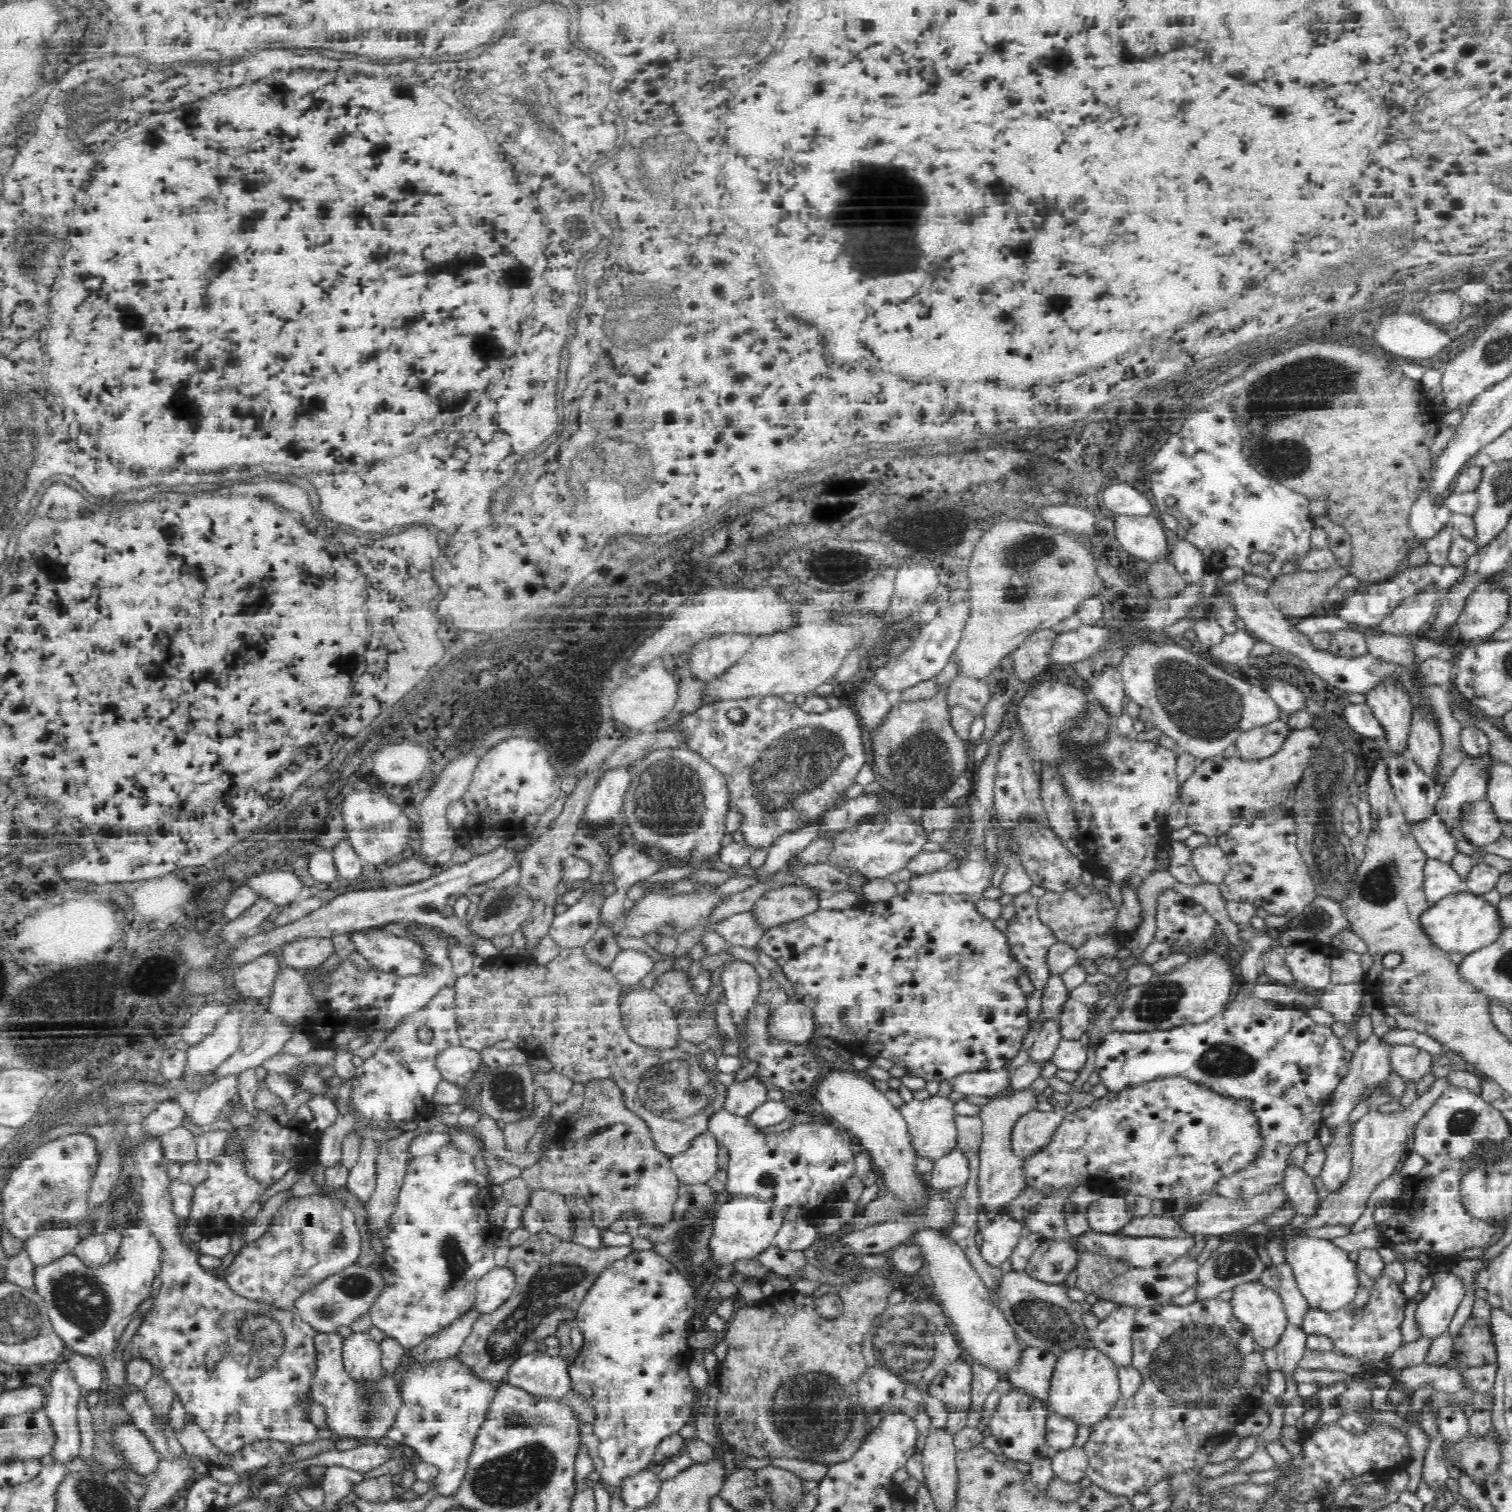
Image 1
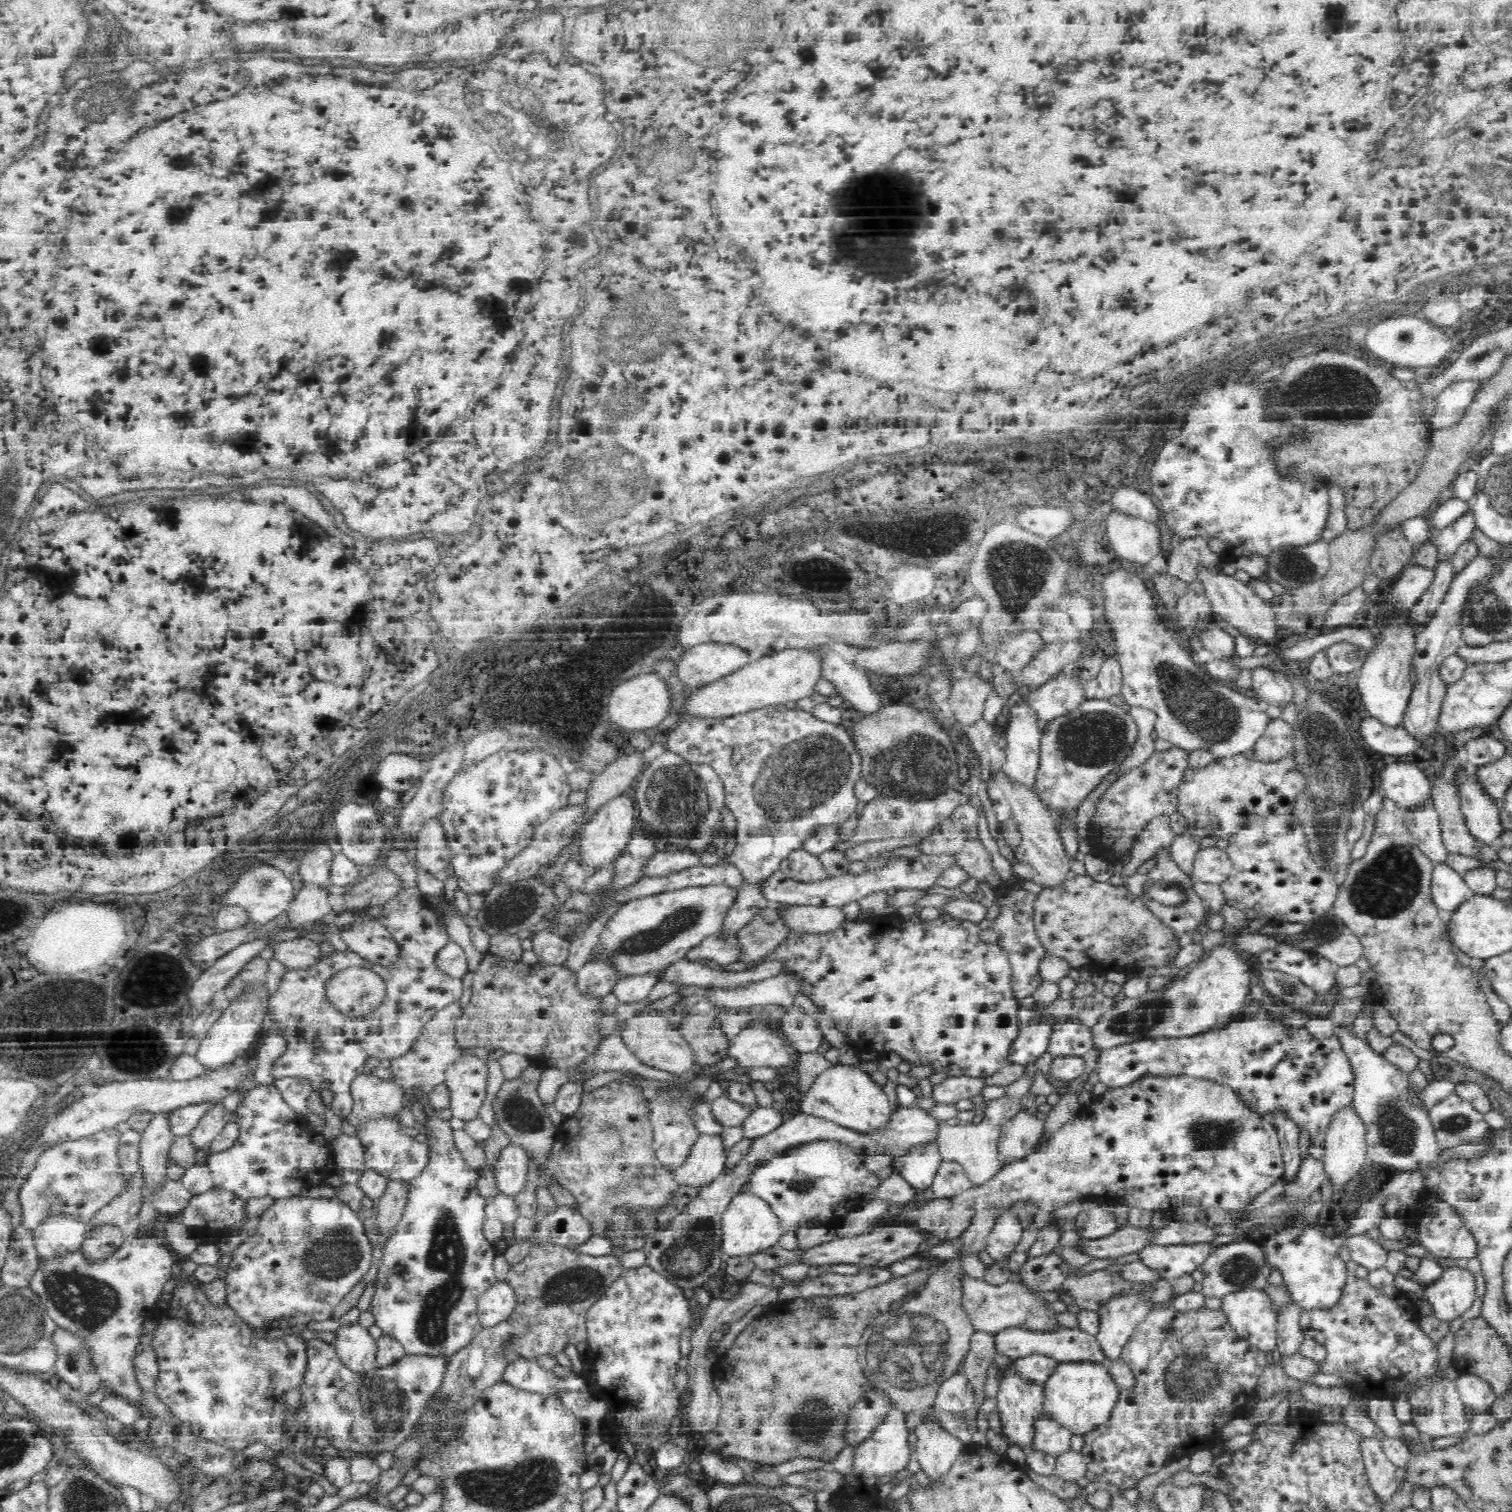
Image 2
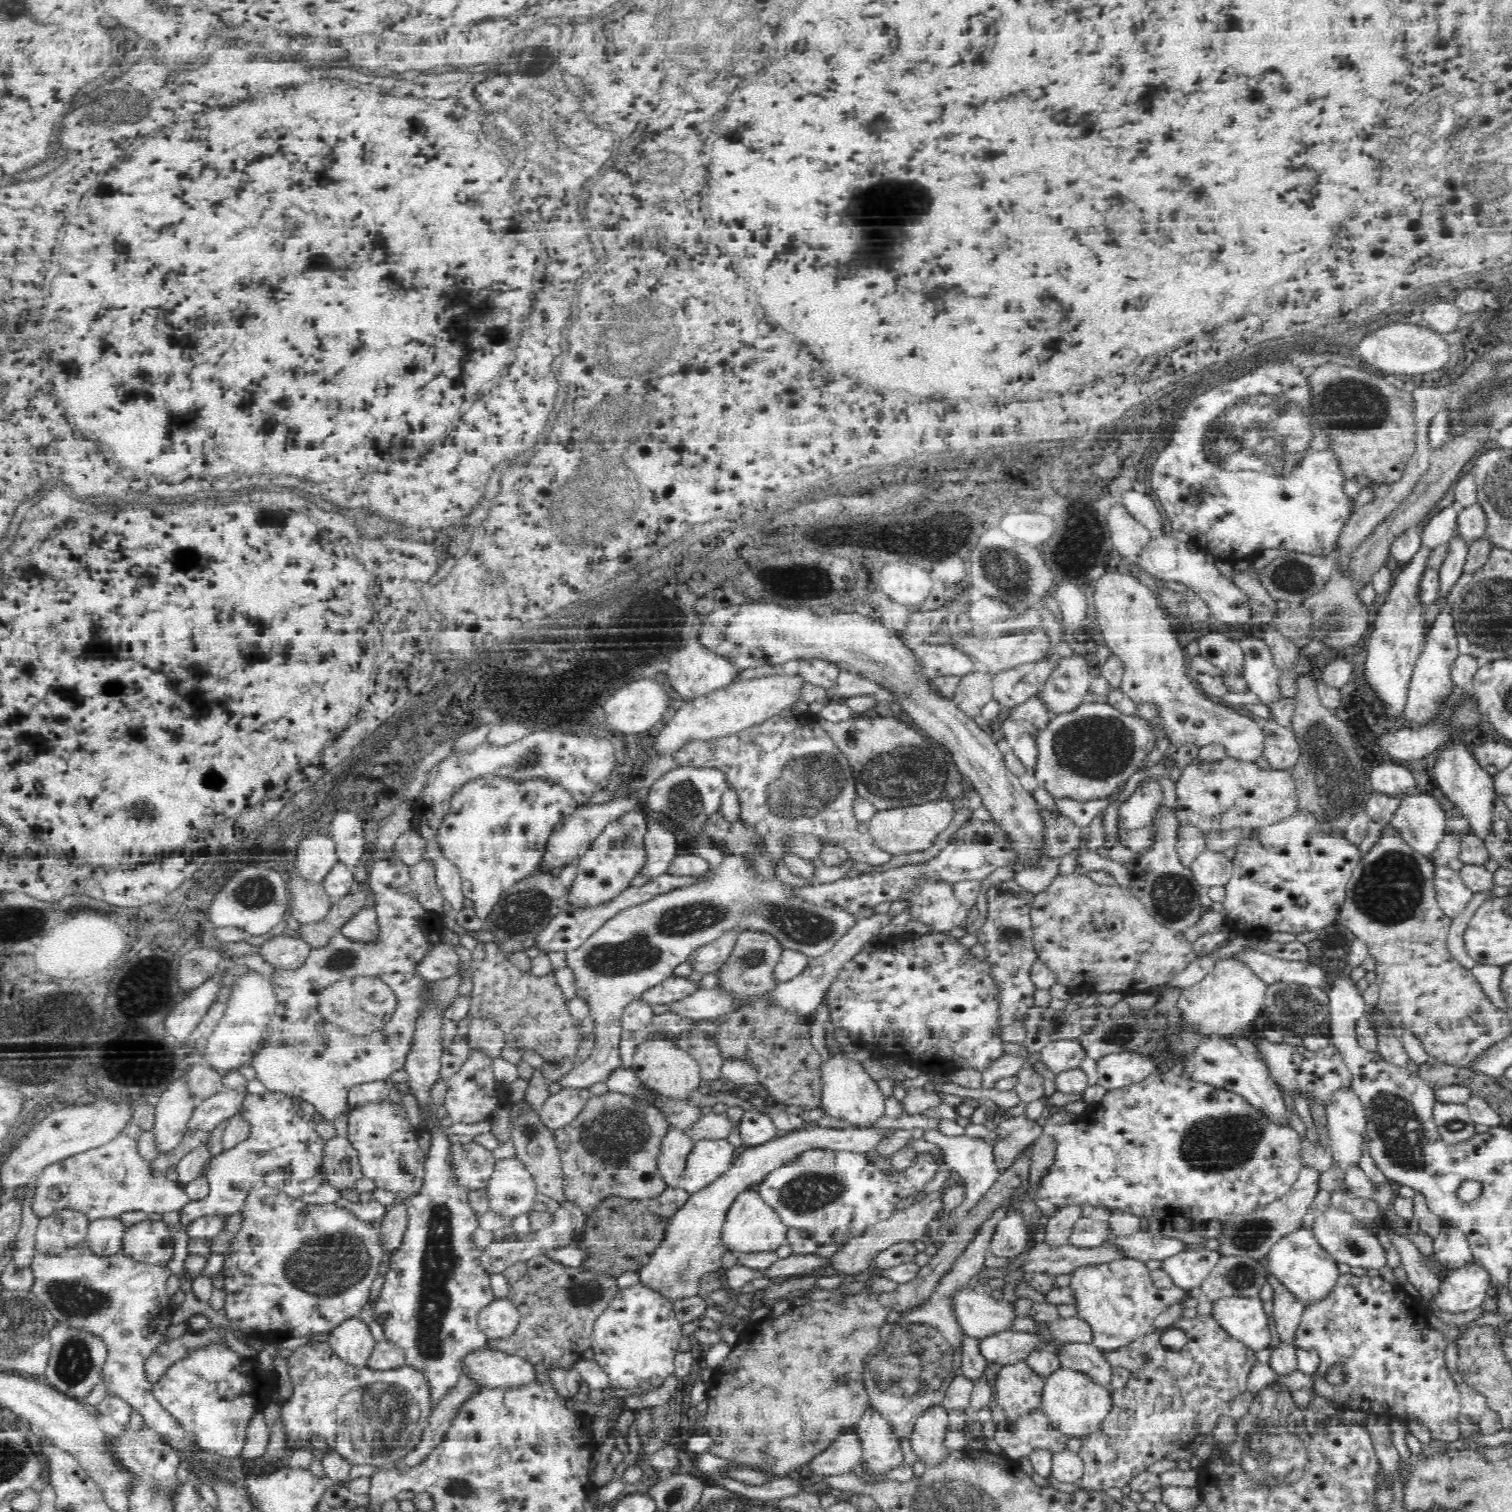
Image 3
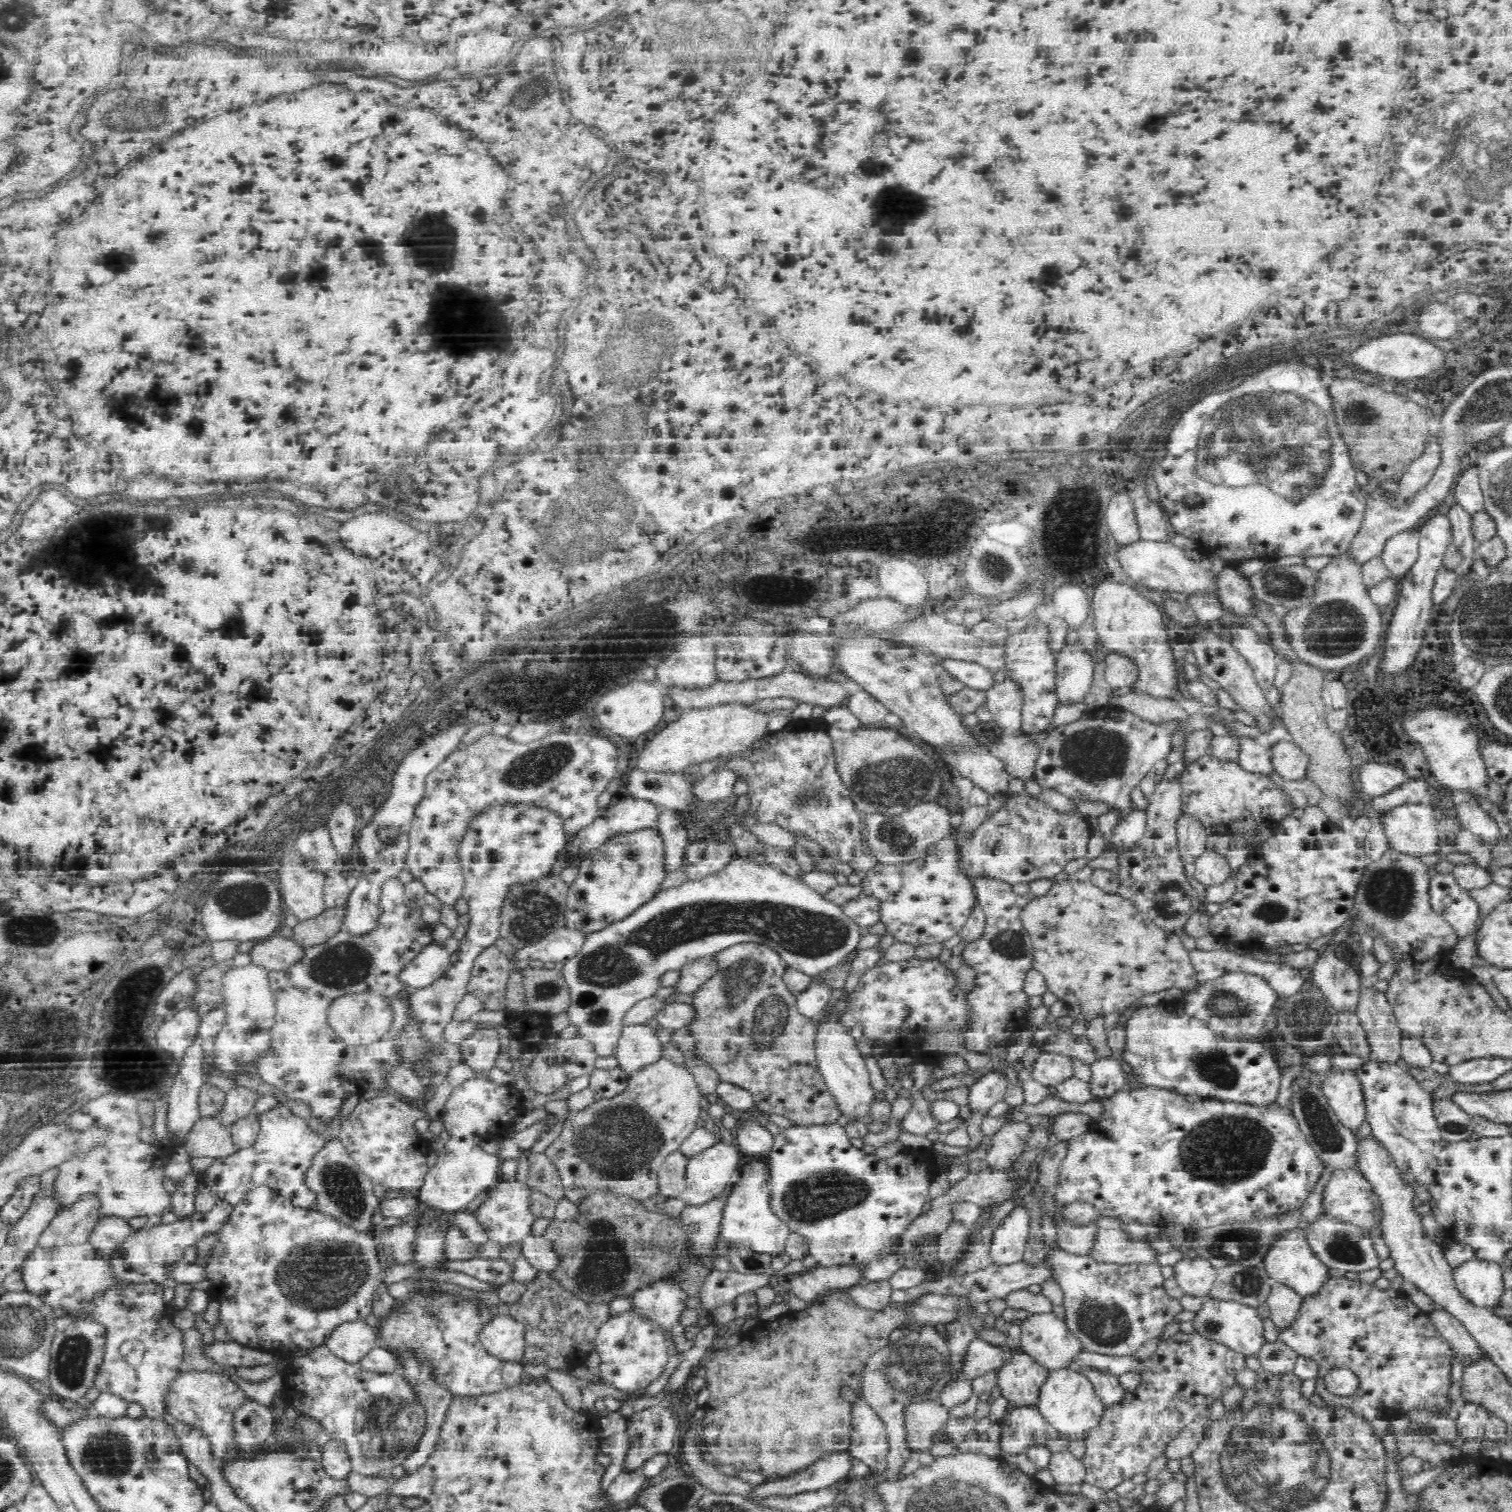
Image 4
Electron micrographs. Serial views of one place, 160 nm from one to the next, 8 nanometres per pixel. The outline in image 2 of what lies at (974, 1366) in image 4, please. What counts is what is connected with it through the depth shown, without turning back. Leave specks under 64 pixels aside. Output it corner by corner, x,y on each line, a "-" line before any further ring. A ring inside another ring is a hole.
1012,1327
1001,1330
999,1333
994,1333
994,1347
1000,1356
1011,1358
1012,1362
1016,1359
1023,1359
1029,1354
1044,1354
1050,1356
1059,1363
1074,1362
1074,1363
1092,1363
1098,1365
1106,1364
1109,1359
1102,1347
1098,1344
1097,1337
1088,1333
1083,1333
1076,1327
1056,1327
1051,1330
1032,1330
1020,1327

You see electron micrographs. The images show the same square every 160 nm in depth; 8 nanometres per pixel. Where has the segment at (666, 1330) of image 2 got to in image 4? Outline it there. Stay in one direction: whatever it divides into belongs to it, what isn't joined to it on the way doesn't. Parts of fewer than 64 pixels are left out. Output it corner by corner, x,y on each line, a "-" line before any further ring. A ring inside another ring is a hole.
626,1311
616,1318
609,1318
597,1332
594,1350
600,1356
599,1376
604,1385
616,1390
634,1392
646,1389
654,1380
660,1378
668,1364
668,1341
664,1335
646,1321

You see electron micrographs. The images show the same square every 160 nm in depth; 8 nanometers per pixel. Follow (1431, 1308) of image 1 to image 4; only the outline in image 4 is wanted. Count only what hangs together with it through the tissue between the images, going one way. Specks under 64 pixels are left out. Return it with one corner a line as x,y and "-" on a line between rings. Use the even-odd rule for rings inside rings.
1477,1256
1468,1260
1454,1269
1452,1278
1456,1288
1466,1297
1471,1303
1479,1307
1494,1308
1501,1303
1500,1298
1504,1294
1504,1276
1505,1267
1499,1262
1480,1259

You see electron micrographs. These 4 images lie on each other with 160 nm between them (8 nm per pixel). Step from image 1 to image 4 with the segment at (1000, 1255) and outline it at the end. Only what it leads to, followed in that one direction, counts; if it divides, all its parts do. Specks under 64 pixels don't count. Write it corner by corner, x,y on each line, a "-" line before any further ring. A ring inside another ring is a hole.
1020,1204
998,1224
990,1246
994,1264
1013,1265
1023,1260
1026,1246
1030,1242
1030,1212

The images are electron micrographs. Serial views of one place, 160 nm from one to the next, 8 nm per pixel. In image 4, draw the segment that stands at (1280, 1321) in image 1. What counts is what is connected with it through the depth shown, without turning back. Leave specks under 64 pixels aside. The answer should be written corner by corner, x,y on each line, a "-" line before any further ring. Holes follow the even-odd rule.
1210,1296
1204,1302
1193,1318
1193,1331
1200,1337
1214,1341
1226,1349
1245,1357
1256,1356
1265,1343
1263,1335
1263,1322
1255,1308
1244,1306
1242,1303
1232,1301
1219,1301

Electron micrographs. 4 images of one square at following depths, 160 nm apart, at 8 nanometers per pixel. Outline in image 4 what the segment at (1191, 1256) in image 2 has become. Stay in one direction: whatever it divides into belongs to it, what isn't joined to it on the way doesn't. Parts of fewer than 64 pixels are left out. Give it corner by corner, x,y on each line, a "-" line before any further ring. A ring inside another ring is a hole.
1183,1258
1173,1266
1174,1278
1186,1295
1206,1298
1214,1288
1216,1271
1206,1260

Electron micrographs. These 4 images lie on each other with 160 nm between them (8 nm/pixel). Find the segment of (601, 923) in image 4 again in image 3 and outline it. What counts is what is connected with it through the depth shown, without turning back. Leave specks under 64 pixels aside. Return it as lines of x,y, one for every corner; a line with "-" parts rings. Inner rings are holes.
640,811
624,815
623,820
607,826
585,855
575,861
577,875
566,894
568,905
580,911
597,909
633,887
634,878
643,874
647,865
649,854
645,849
645,838
651,819
649,812

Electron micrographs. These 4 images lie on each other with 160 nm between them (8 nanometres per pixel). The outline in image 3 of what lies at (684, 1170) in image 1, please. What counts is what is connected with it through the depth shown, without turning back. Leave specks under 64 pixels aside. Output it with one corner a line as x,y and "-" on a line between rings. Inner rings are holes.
727,1139
702,1140
693,1144
679,1189
691,1195
708,1188
732,1168
740,1151

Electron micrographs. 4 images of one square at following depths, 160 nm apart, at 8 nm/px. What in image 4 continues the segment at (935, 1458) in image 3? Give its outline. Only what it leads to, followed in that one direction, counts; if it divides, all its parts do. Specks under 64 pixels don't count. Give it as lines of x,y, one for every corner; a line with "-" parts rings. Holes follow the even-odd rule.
924,1397
917,1402
906,1401
902,1411
908,1448
914,1452
928,1451
932,1437
942,1431
949,1418
948,1410
937,1399

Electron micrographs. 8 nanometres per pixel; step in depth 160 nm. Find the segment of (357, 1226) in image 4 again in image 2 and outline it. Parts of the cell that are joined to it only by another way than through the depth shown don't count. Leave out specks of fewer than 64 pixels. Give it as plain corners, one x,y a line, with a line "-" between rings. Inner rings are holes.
342,1134
332,1140
329,1148
330,1161
335,1166
336,1171
364,1171
364,1150
355,1136

